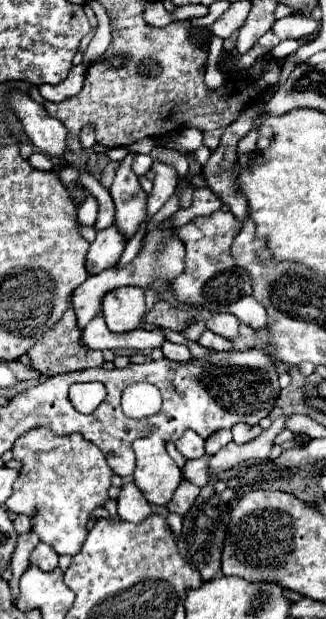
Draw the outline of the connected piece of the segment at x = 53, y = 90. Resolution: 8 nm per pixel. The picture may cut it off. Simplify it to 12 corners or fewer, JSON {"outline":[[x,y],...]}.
{"outline":[[84,65],[70,69],[58,85],[38,87],[46,101],[64,101],[84,85]]}

